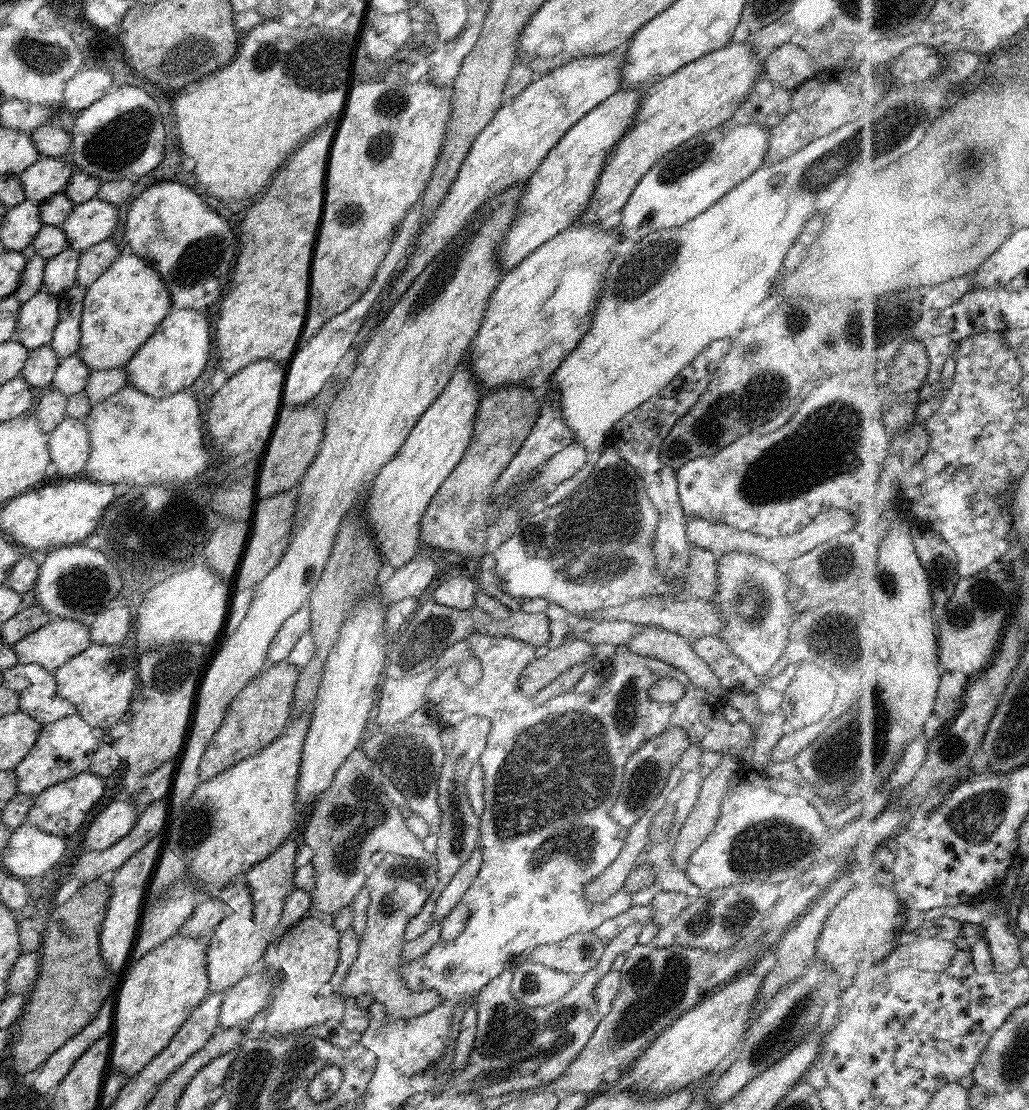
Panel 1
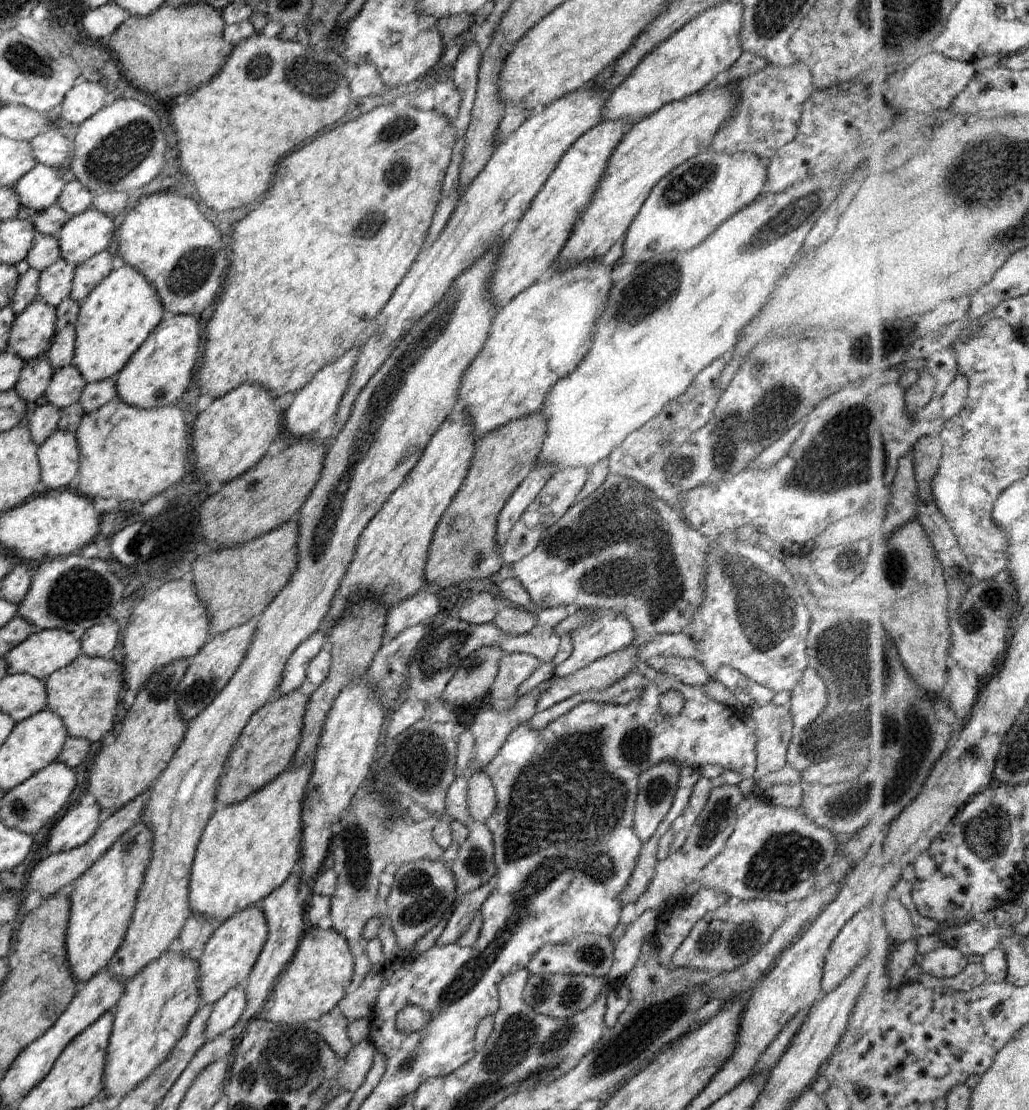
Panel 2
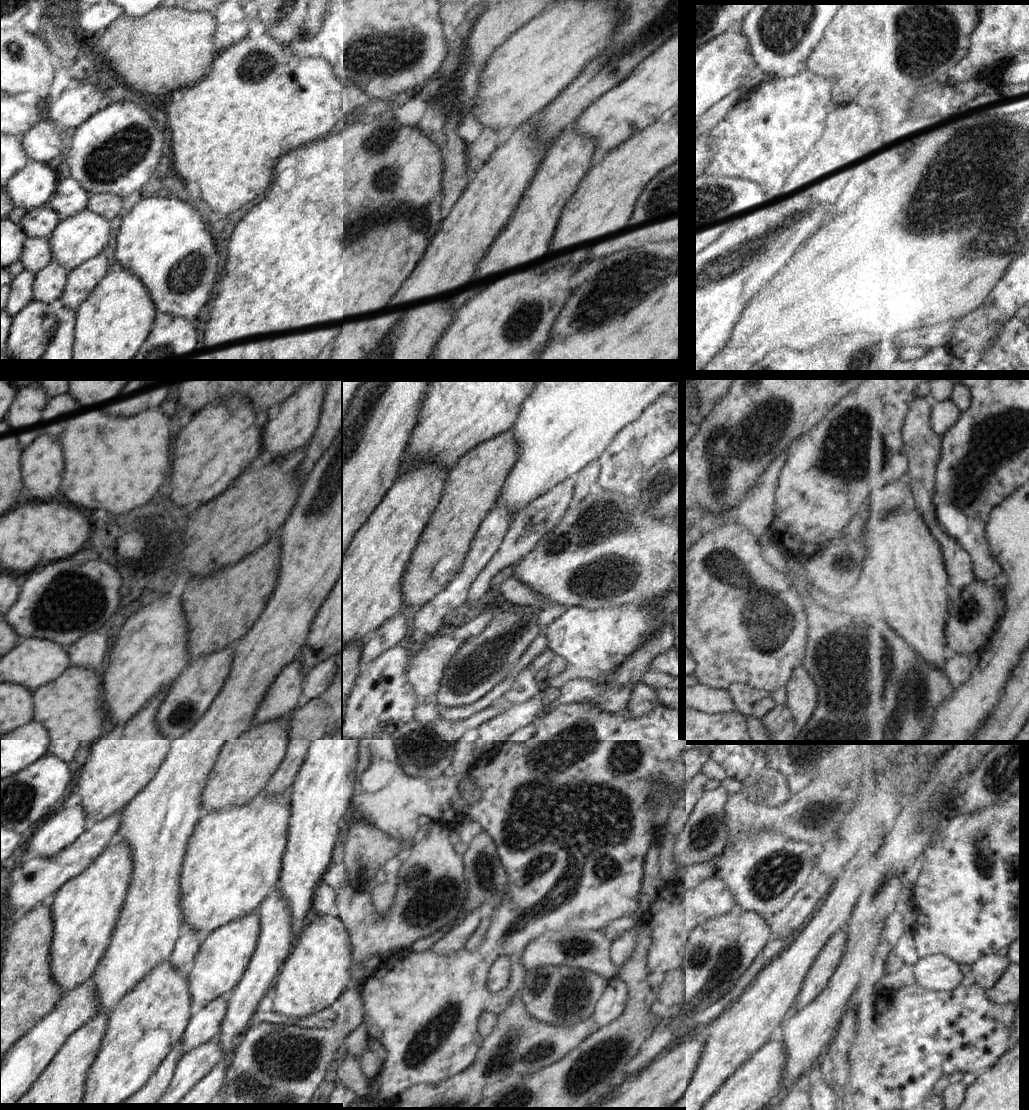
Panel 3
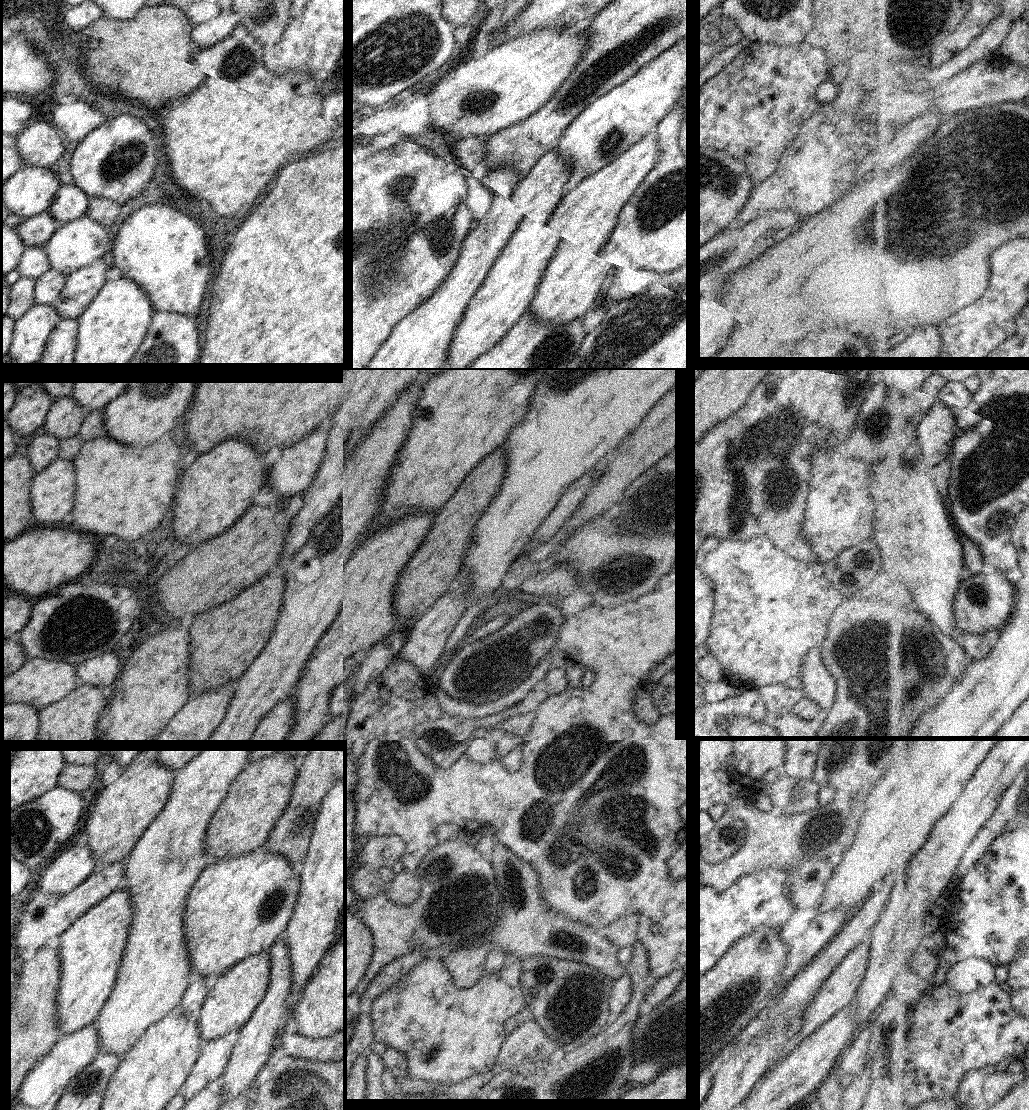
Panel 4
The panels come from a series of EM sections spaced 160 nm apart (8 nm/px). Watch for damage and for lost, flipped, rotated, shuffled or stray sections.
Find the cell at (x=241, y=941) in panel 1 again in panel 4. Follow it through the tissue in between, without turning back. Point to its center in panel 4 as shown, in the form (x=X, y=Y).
(x=232, y=998)

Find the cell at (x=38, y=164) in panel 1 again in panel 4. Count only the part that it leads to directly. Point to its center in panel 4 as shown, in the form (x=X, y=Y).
(x=30, y=192)

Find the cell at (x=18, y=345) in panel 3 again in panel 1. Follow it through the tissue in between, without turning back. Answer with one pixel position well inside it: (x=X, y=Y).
(x=38, y=319)

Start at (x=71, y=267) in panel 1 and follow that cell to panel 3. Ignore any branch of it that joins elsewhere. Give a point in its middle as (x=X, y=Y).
(x=50, y=283)

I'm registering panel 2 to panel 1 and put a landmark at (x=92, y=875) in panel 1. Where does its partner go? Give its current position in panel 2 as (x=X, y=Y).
(x=71, y=864)

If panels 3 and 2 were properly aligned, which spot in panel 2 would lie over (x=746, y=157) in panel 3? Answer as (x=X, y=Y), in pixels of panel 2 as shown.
(x=733, y=142)

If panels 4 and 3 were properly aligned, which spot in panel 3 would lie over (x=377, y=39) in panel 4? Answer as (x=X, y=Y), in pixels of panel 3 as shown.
(x=371, y=41)

